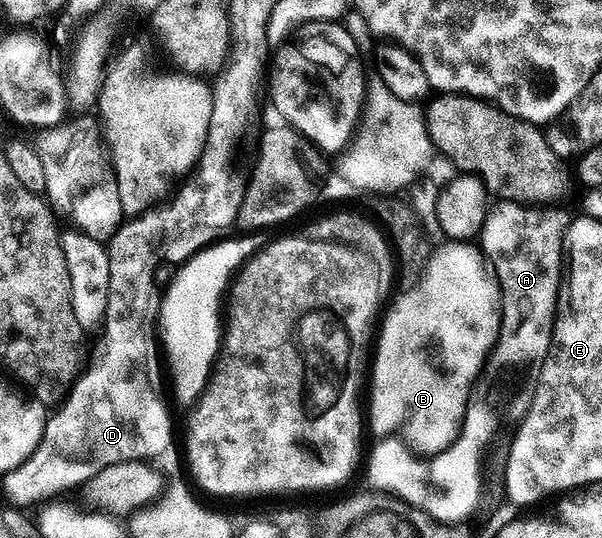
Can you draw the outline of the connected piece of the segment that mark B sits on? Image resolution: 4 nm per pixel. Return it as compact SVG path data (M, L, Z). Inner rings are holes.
M472 242L449 243L436 251L428 259L428 265L424 268L422 278L413 288L401 291L401 296L388 308L388 313L384 316L384 325L380 328L380 341L376 344L376 361L370 364L370 380L372 376L372 401L366 404L366 424L373 428L380 438L388 438L393 434L398 434L399 439L407 442L417 453L435 454L443 448L452 445L456 435L460 433L460 423L464 420L464 406L468 401L468 394L472 390L476 378L480 374L480 369L484 367L488 353L496 345L496 340L500 336L500 290L496 287L490 270L486 265L484 253Z

